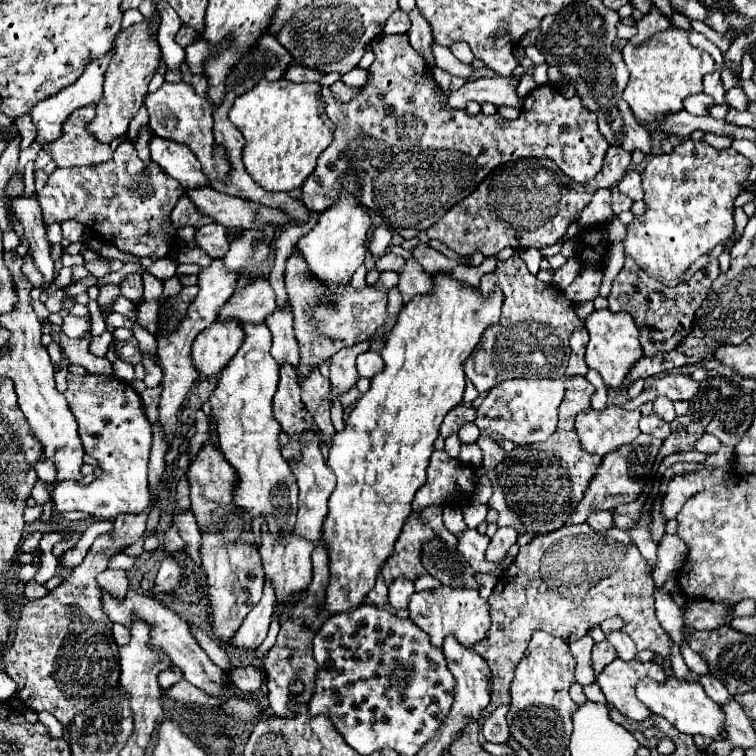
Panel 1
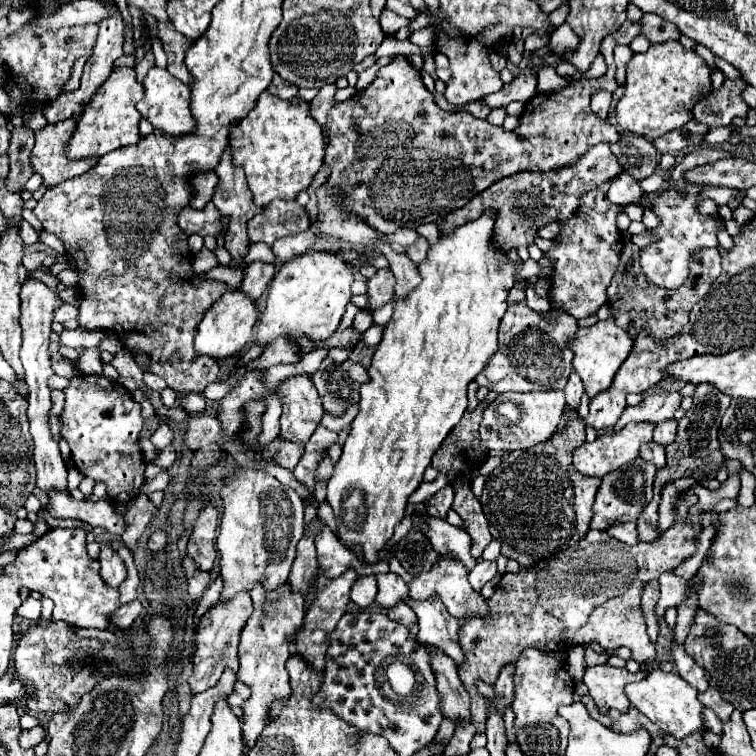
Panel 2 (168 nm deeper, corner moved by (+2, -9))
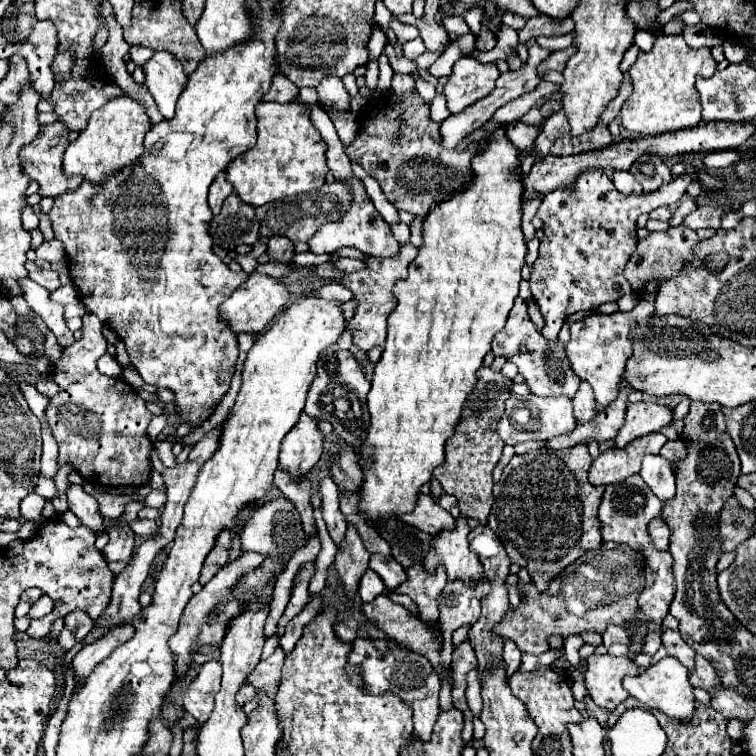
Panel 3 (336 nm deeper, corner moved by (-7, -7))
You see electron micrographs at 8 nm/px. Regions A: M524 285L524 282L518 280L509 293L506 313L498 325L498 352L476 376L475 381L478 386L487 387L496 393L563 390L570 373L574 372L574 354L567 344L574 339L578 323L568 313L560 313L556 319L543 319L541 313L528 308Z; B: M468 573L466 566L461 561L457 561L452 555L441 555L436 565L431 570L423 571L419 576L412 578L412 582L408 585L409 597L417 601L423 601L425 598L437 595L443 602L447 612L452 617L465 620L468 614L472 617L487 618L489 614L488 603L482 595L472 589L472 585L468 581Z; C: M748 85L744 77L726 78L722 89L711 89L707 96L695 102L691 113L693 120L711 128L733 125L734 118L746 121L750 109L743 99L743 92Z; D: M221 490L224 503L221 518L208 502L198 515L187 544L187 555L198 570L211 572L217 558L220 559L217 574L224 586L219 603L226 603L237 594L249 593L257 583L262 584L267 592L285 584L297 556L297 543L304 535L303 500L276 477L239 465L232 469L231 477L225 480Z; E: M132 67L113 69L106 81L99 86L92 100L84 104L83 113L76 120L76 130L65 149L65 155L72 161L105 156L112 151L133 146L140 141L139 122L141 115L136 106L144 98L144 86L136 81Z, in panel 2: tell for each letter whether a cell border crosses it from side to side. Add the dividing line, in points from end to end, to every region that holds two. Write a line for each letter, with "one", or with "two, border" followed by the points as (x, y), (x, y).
A: one
B: one
C: one
D: two, border (220, 518), (214, 539), (218, 557)
E: one

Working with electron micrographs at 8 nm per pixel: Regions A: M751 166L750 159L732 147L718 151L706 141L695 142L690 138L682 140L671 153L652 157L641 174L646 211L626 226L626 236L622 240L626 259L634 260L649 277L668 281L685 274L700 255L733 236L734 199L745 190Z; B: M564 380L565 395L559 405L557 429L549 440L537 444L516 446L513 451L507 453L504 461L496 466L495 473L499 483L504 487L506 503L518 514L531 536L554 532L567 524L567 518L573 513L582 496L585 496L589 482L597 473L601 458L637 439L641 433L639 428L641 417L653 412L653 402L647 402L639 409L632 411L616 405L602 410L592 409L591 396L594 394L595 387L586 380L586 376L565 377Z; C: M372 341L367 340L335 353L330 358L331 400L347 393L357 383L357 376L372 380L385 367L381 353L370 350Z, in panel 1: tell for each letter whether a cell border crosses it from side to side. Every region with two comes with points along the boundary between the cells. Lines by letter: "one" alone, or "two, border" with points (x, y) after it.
A: one
B: two, border (591, 406), (576, 415), (574, 428), (580, 445), (588, 452), (598, 454), (601, 457)
C: two, border (369, 350), (362, 352), (354, 361), (356, 371), (359, 374)

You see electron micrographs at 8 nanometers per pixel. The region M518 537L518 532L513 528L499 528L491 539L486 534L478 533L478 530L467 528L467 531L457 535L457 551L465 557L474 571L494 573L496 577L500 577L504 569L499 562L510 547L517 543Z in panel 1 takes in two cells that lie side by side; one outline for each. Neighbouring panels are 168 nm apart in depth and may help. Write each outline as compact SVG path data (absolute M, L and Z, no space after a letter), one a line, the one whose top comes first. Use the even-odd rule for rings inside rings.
M499 528L496 534L491 538L486 550L487 560L492 562L500 562L506 556L510 547L516 544L519 534L513 528Z
M467 528L467 531L457 535L457 539L457 551L465 557L471 569L478 573L494 573L496 577L500 577L504 570L500 563L487 560L485 555L488 544L491 541L488 535L478 533L478 530Z

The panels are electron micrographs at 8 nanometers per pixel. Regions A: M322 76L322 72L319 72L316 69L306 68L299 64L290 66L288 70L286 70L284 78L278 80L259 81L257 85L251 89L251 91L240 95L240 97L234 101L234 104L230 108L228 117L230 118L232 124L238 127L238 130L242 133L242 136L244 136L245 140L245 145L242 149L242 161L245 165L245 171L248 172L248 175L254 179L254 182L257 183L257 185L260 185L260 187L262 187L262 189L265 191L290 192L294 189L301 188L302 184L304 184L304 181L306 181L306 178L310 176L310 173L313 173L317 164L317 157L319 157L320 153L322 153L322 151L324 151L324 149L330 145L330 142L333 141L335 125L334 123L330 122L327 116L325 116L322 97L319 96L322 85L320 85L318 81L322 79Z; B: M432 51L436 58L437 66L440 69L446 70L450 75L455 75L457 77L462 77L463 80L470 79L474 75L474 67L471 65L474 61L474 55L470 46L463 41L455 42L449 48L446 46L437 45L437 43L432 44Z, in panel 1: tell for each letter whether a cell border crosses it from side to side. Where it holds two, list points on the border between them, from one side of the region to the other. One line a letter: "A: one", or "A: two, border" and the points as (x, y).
A: two, border (284, 78), (288, 78), (293, 82), (317, 82)
B: two, border (449, 48), (459, 60), (470, 64)

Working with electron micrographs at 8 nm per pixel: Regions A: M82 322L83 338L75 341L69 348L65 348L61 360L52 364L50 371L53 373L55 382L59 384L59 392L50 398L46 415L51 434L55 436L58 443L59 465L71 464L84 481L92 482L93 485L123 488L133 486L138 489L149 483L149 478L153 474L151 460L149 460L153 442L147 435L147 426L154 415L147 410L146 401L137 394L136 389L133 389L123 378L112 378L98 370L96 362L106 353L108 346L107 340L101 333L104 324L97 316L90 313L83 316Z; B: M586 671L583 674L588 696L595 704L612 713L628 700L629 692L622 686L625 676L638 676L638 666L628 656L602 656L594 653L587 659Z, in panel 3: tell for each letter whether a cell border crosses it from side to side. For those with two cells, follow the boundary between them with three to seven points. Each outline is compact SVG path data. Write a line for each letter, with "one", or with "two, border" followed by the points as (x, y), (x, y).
A: one
B: one

